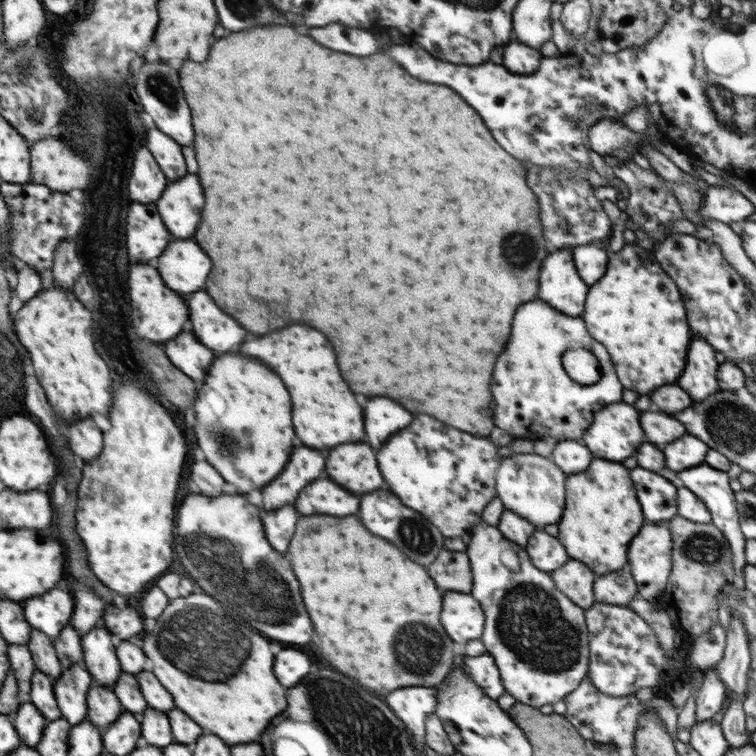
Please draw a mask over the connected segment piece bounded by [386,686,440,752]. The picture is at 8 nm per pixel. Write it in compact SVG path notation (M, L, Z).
M437 687L400 688L398 692L390 692L386 700L390 700L390 708L394 708L394 712L398 712L398 716L402 716L406 726L414 732L414 744L418 750L425 752L425 724L429 716L437 711L440 702Z

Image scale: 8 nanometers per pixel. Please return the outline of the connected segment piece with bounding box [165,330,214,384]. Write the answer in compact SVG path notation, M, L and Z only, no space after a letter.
M186 332L178 336L178 340L171 340L165 345L173 364L202 384L206 378L208 368L214 360L210 348L206 348L198 336Z

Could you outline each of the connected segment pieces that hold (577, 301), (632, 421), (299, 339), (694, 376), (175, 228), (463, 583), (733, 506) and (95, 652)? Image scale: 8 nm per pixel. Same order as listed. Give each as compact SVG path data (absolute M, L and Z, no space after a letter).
M572 248L552 250L546 268L542 268L540 298L566 316L582 316L588 284L576 274Z
M610 404L598 412L598 420L590 426L586 440L580 440L590 452L604 460L622 462L630 458L644 442L638 410L630 404Z
M306 324L288 326L268 336L252 336L242 344L242 354L266 360L282 378L292 396L292 422L296 436L310 448L334 448L344 442L364 440L364 416L348 384L342 380L336 352L326 336Z
M694 336L694 348L690 348L690 364L686 364L682 380L678 380L678 386L684 388L696 402L702 402L718 390L718 360L714 349L705 338Z
M190 174L174 184L170 184L170 192L158 202L162 208L162 216L166 216L166 224L178 238L194 238L204 206L204 190L198 174Z
M444 549L442 556L439 552L438 560L428 568L430 568L430 576L434 576L434 580L438 580L442 588L471 594L473 578L471 564L465 551Z
M705 462L698 465L696 468L678 472L678 478L682 480L682 484L692 491L707 507L712 516L712 523L716 528L721 529L724 533L726 540L729 541L730 548L733 551L733 567L735 572L734 585L740 587L741 590L746 588L743 586L743 570L747 565L745 557L745 546L747 539L741 531L741 519L738 513L737 500L734 500L734 492L730 490L728 484L727 472L722 472L721 469L710 468Z
M106 626L84 635L86 667L102 685L114 688L125 672L118 654L118 639Z

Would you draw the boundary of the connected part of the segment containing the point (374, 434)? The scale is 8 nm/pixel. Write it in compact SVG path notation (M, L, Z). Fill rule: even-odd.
M372 398L366 402L366 432L370 432L366 440L368 444L374 444L374 448L382 448L382 440L388 440L392 434L406 428L410 422L412 422L412 414L390 398Z

